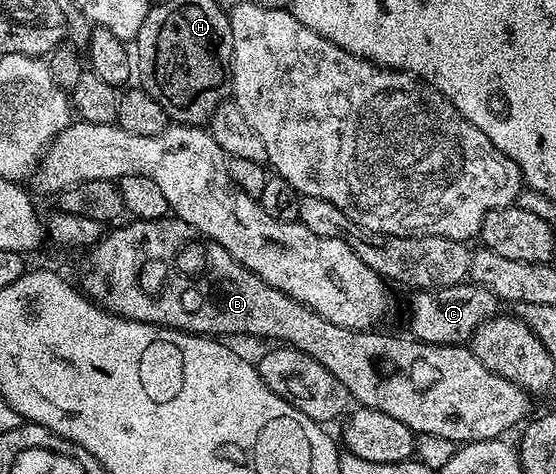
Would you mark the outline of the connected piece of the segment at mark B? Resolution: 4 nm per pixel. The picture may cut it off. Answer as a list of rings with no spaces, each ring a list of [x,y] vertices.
[[[175,216],[159,218],[158,220],[125,221],[123,224],[109,229],[104,237],[95,246],[91,247],[90,253],[87,253],[90,255],[86,258],[90,264],[84,264],[80,268],[79,289],[83,290],[89,298],[103,306],[105,310],[116,314],[119,318],[129,318],[135,322],[155,322],[158,326],[168,326],[172,330],[182,330],[190,334],[202,334],[205,336],[253,334],[256,338],[273,338],[273,343],[276,344],[290,345],[296,350],[306,352],[306,356],[316,358],[318,364],[326,367],[335,376],[336,381],[344,387],[347,397],[351,401],[353,398],[356,404],[360,406],[365,406],[371,410],[381,410],[382,412],[386,412],[386,416],[394,416],[394,420],[402,420],[402,424],[406,424],[406,428],[410,428],[412,433],[417,436],[429,434],[432,438],[445,438],[448,442],[456,442],[452,444],[481,442],[482,440],[490,440],[491,438],[504,438],[507,435],[507,430],[514,429],[516,425],[519,427],[533,413],[533,411],[531,412],[533,399],[530,397],[528,391],[522,389],[518,384],[514,384],[510,380],[506,380],[502,376],[490,372],[490,368],[486,368],[482,364],[482,360],[478,360],[478,356],[474,356],[474,352],[467,345],[453,344],[451,346],[439,346],[433,342],[420,342],[417,338],[411,336],[399,338],[396,334],[376,334],[380,332],[377,332],[375,329],[351,330],[350,328],[335,326],[322,316],[318,316],[318,312],[314,312],[308,306],[304,306],[298,300],[294,300],[286,292],[282,292],[278,288],[266,284],[266,280],[262,280],[262,276],[258,276],[254,272],[250,272],[250,268],[238,264],[238,260],[234,260],[234,256],[230,256],[230,252],[226,252],[226,248],[222,248],[222,244],[207,240],[195,240],[196,242],[192,242],[192,238],[194,239],[192,226]]]

